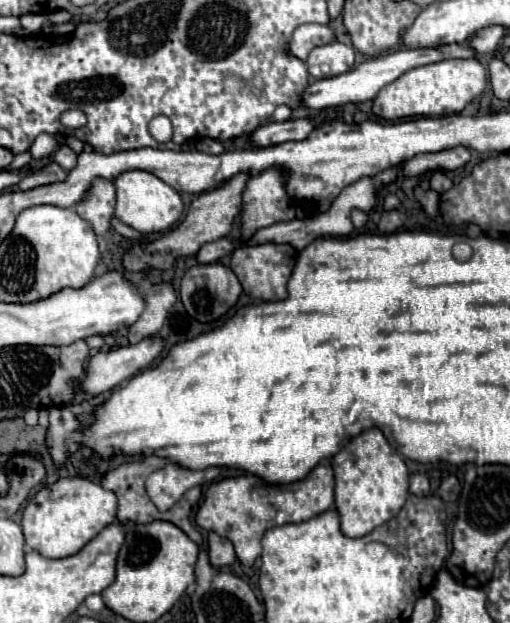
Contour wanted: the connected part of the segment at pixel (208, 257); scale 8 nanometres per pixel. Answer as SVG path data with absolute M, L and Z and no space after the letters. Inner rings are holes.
M221 237L217 241L211 241L211 243L203 245L199 249L199 253L197 253L197 261L201 265L205 265L205 263L217 263L219 259L231 255L233 249L235 249L235 243L231 239L227 239L227 237Z

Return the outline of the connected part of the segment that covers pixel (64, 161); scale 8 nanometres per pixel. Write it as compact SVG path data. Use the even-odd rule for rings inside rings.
M61 145L57 151L55 151L55 157L53 157L55 163L59 163L63 169L73 169L75 167L75 161L77 161L77 155L73 153L73 149L69 145Z

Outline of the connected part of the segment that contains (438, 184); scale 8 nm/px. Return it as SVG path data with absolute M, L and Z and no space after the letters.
M441 171L433 173L433 177L431 177L431 189L433 189L433 191L445 193L445 191L449 191L451 187L453 187L453 183L451 183L451 179L449 179L445 173L441 173Z

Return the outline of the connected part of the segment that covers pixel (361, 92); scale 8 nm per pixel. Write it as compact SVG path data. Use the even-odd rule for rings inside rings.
M427 47L427 49L401 49L389 55L381 55L377 59L365 61L359 67L341 73L339 77L329 77L329 79L319 79L313 81L301 97L303 107L307 109L327 109L327 107L339 107L339 105L347 105L347 103L361 103L361 101L369 101L373 99L385 85L393 83L397 77L401 77L405 71L421 67L421 65L429 65L429 63L437 63L443 59L443 53L439 49Z

